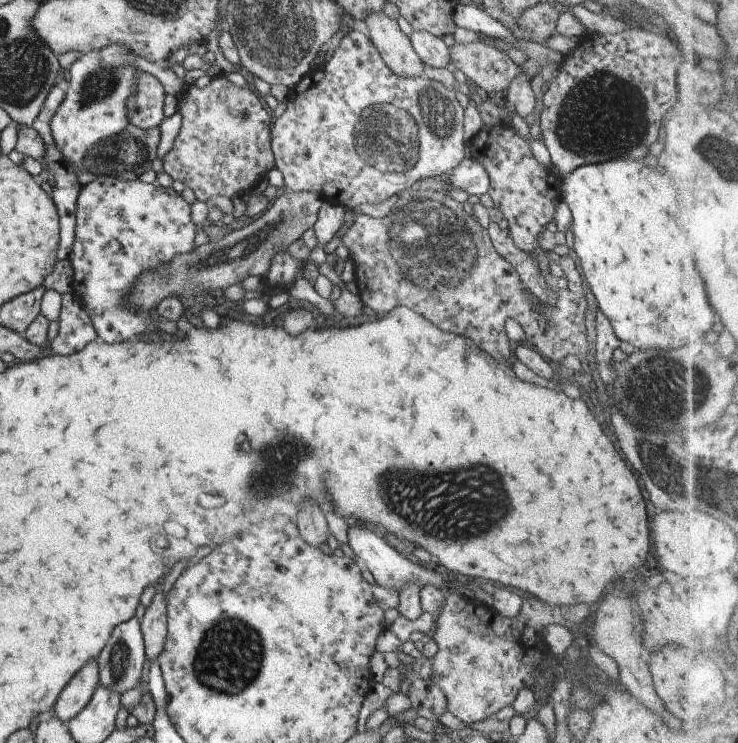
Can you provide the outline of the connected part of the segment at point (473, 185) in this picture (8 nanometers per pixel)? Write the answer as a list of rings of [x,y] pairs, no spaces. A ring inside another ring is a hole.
[[[465,158],[448,175],[447,182],[451,188],[465,190],[472,196],[480,196],[490,188],[489,174],[476,159]]]

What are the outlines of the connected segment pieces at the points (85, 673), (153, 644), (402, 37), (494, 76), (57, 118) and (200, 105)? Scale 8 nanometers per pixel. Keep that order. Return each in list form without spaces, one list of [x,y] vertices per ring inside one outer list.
[[[97,661],[86,663],[70,680],[54,705],[54,714],[63,723],[72,720],[87,704],[99,686]]]
[[[156,590],[153,602],[145,608],[141,631],[145,642],[145,655],[151,662],[158,660],[167,637],[167,604],[162,590]]]
[[[382,12],[367,13],[364,21],[369,30],[368,36],[379,50],[382,60],[397,77],[424,76],[424,63],[397,20]]]
[[[481,41],[454,44],[451,68],[459,69],[478,88],[505,95],[520,68],[504,52]]]
[[[113,44],[98,52],[84,53],[70,68],[70,82],[64,100],[56,115],[51,120],[51,133],[58,145],[60,154],[77,165],[85,157],[85,152],[92,150],[98,143],[108,137],[120,134],[129,122],[126,99],[135,93],[135,76],[140,73],[132,68],[135,55],[122,45]]]
[[[221,74],[211,78],[210,83],[200,89],[194,84],[191,84],[186,94],[182,96],[178,102],[178,111],[182,114],[182,125],[176,136],[171,150],[163,156],[163,169],[173,178],[173,180],[180,180],[184,186],[191,188],[194,191],[195,198],[206,202],[209,198],[215,196],[228,196],[232,198],[234,194],[248,193],[254,186],[254,182],[260,176],[266,175],[268,171],[275,166],[275,156],[271,148],[271,130],[270,130],[270,114],[264,109],[260,98],[254,93],[251,86],[245,85],[240,87],[234,85],[226,78],[226,75]]]

